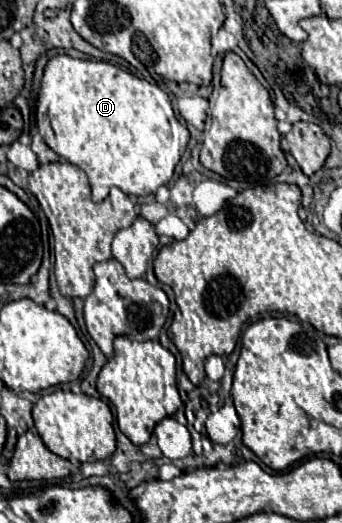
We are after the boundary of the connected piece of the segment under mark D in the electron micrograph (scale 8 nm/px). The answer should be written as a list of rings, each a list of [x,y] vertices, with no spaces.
[[[56,55],[44,67],[36,106],[38,132],[52,151],[84,169],[94,201],[104,201],[112,187],[122,189],[126,195],[146,197],[172,179],[174,167],[190,139],[187,128],[179,125],[173,117],[170,99],[158,85],[138,79],[106,61]]]

